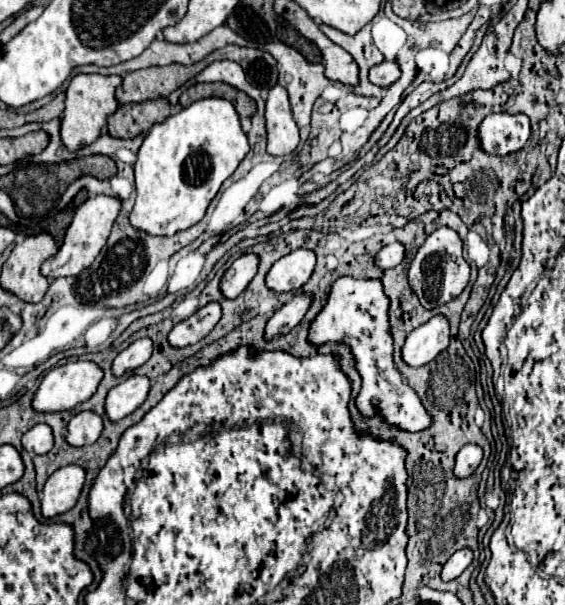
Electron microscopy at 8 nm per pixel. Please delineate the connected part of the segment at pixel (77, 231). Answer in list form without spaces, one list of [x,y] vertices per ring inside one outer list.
[[[97,195],[97,197],[87,199],[75,211],[75,217],[73,217],[71,225],[67,227],[63,245],[59,247],[59,251],[53,257],[49,257],[43,263],[41,273],[45,277],[69,277],[69,275],[79,275],[83,269],[87,269],[95,261],[95,257],[99,255],[103,245],[107,243],[109,231],[111,231],[115,219],[119,215],[119,203],[121,201],[117,197],[109,197],[109,195]]]

